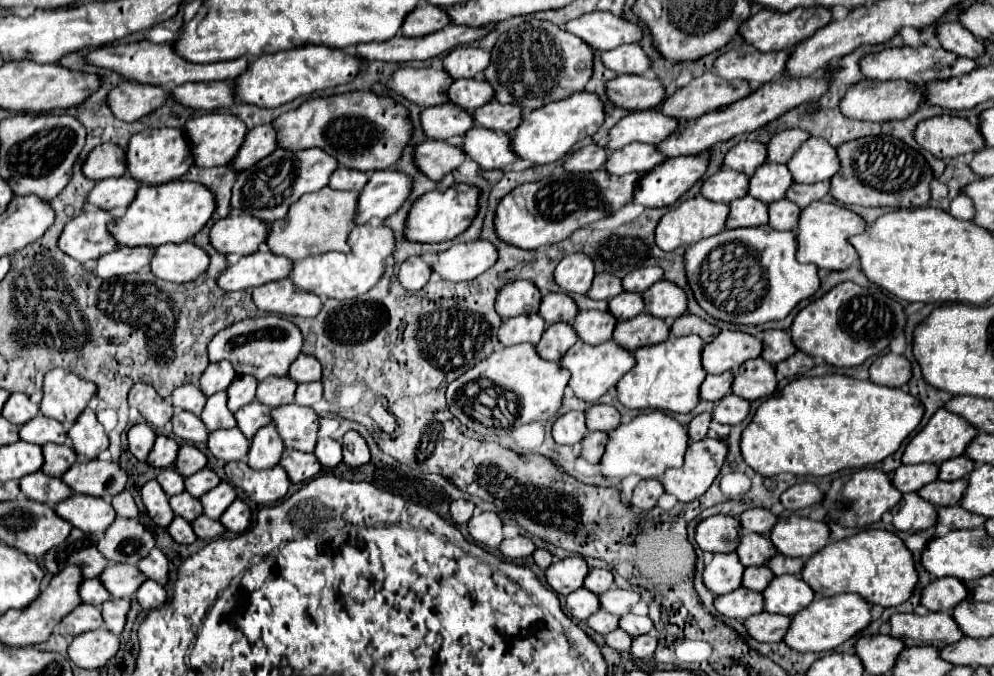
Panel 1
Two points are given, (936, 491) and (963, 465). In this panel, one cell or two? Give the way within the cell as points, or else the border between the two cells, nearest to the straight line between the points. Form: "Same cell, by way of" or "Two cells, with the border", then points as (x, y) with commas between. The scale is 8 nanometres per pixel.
Two cells, with the border (938, 479), (944, 481), (953, 481), (960, 480), (961, 478), (966, 478)

